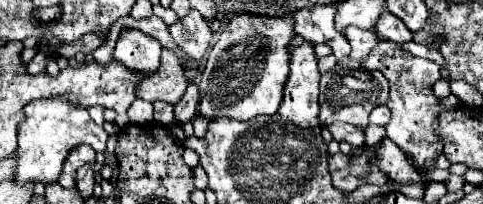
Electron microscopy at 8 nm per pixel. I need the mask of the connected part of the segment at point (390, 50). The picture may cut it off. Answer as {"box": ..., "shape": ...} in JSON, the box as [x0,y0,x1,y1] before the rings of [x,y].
{"box":[362,42,450,172],"shape":[[[380,42],[368,56],[368,60],[362,62],[364,66],[372,70],[380,70],[388,84],[390,84],[390,98],[386,106],[392,112],[392,118],[386,126],[386,136],[396,142],[396,146],[410,156],[412,166],[418,172],[432,172],[436,170],[436,158],[442,154],[442,140],[438,134],[438,116],[450,106],[444,106],[440,98],[434,94],[434,82],[440,80],[440,66],[432,60],[416,58],[400,50],[394,42]]]}

